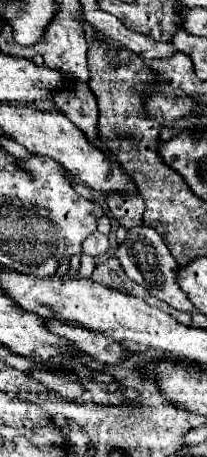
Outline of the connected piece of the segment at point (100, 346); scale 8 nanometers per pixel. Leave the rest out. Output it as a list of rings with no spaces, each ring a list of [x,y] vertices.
[[[47,318],[45,326],[53,334],[61,334],[61,338],[71,340],[81,352],[89,354],[91,358],[103,364],[119,364],[123,356],[127,356],[127,350],[123,350],[119,342],[113,342],[111,338],[105,338],[103,334],[85,330],[83,326],[71,326],[65,322],[57,322],[57,318]]]

